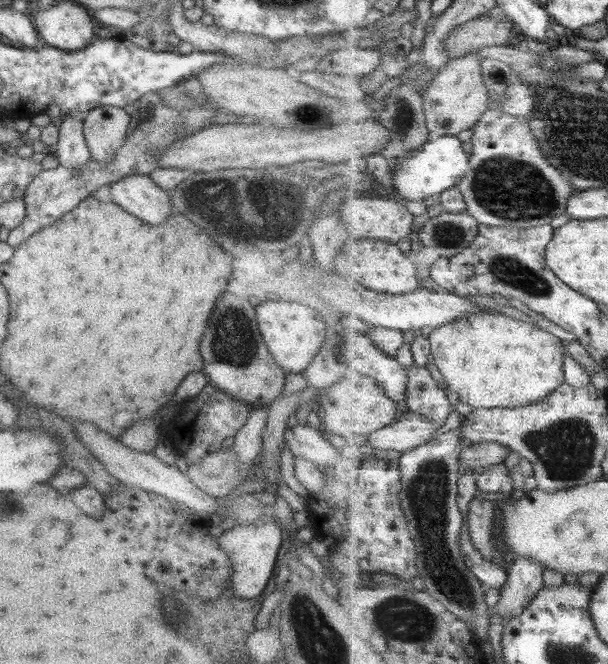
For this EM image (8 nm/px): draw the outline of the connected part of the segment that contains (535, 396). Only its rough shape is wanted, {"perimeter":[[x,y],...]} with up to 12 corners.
{"perimeter":[[498,311],[429,335],[454,398],[523,407],[567,382],[566,342]]}

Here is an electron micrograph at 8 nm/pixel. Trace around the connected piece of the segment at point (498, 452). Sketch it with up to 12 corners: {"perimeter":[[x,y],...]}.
{"perimeter":[[496,441],[465,446],[460,476],[504,464],[512,448]]}

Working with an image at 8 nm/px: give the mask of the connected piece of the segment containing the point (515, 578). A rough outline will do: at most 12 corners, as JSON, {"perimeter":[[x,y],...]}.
{"perimeter":[[518,557],[496,605],[516,618],[540,595],[546,567]]}

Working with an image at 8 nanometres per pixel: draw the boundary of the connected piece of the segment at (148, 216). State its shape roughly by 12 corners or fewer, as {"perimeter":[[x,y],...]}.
{"perimeter":[[150,175],[107,187],[112,202],[150,225],[172,215],[170,193]]}

